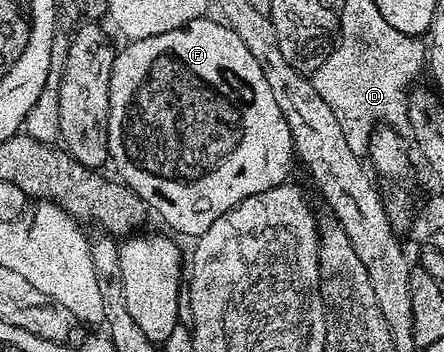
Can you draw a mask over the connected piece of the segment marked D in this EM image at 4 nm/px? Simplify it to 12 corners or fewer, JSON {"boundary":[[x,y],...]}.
{"boundary":[[376,20],[313,74],[349,147],[407,120],[418,40]]}

